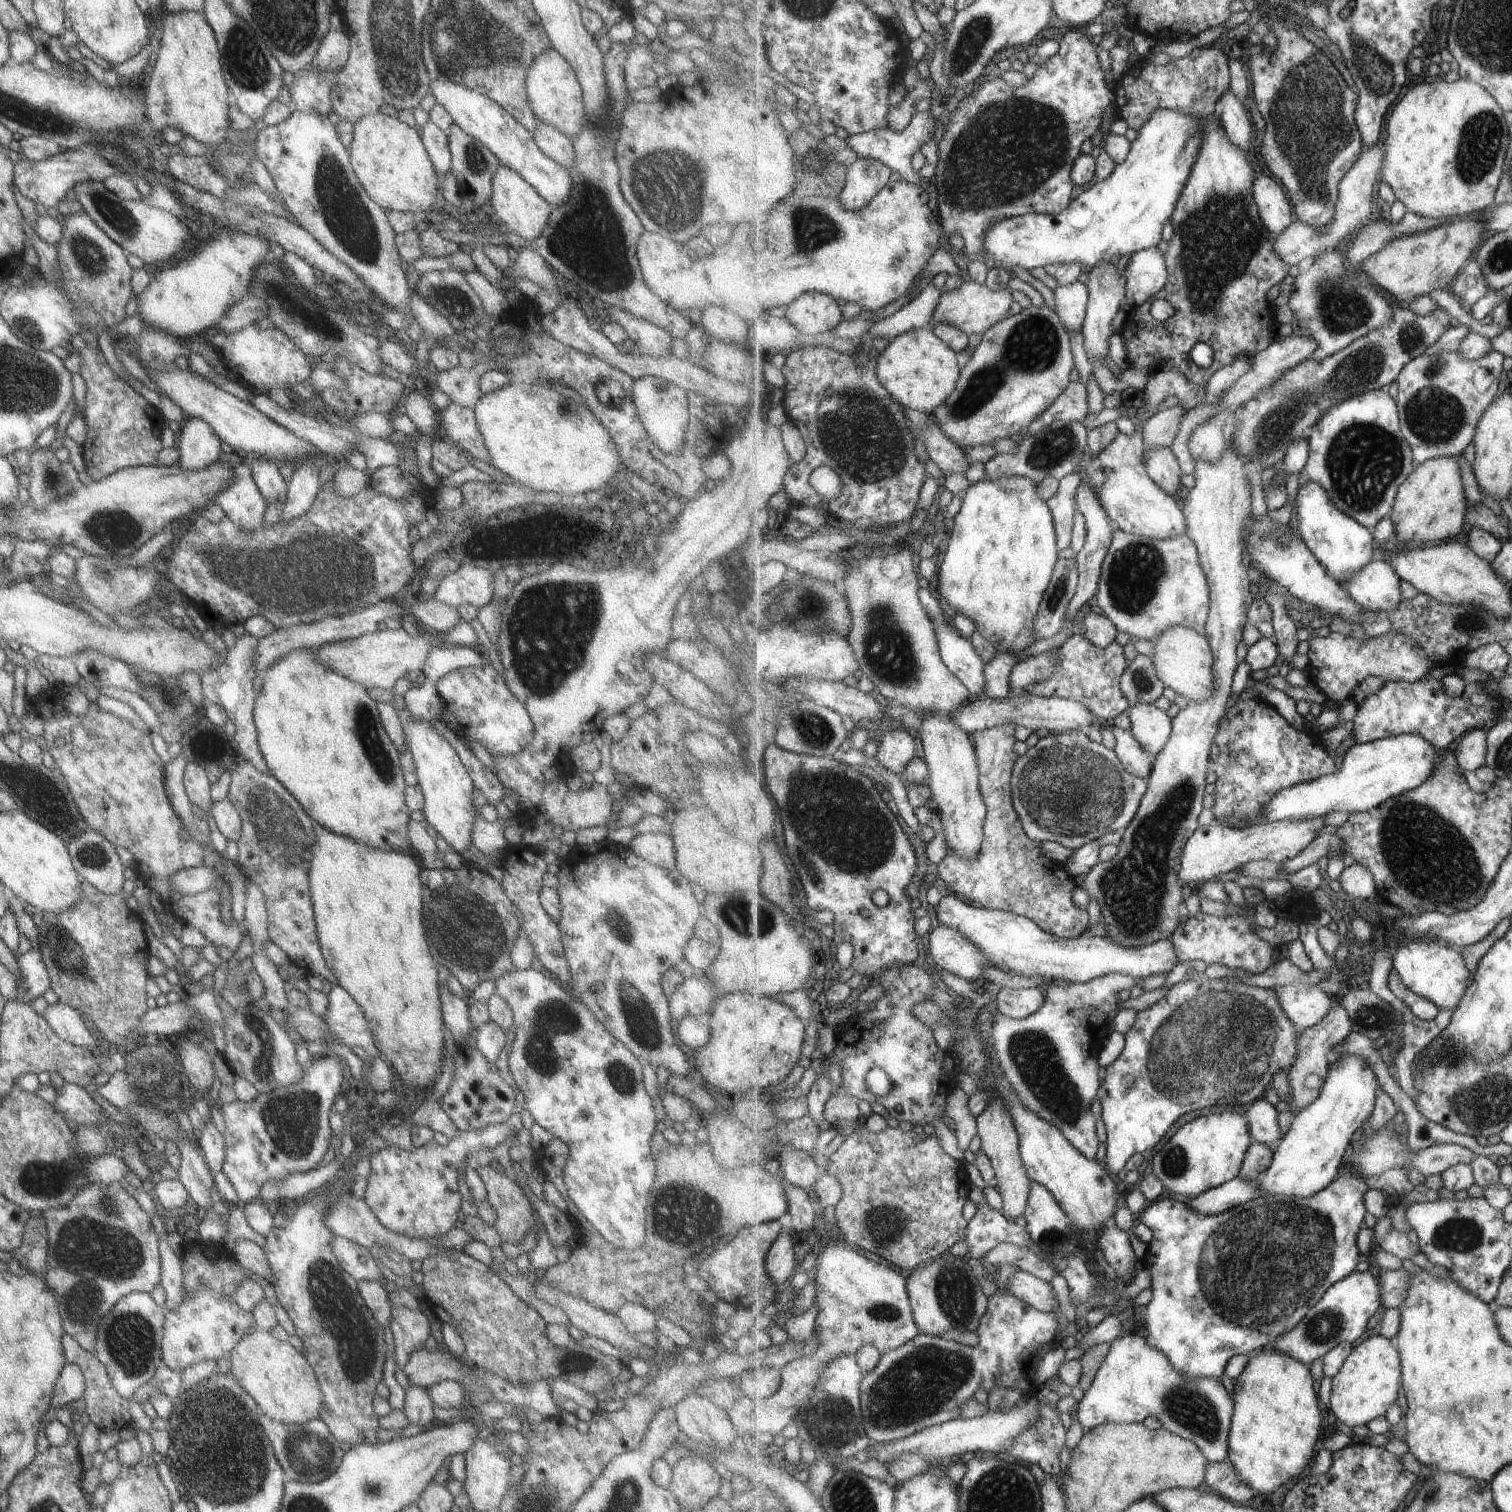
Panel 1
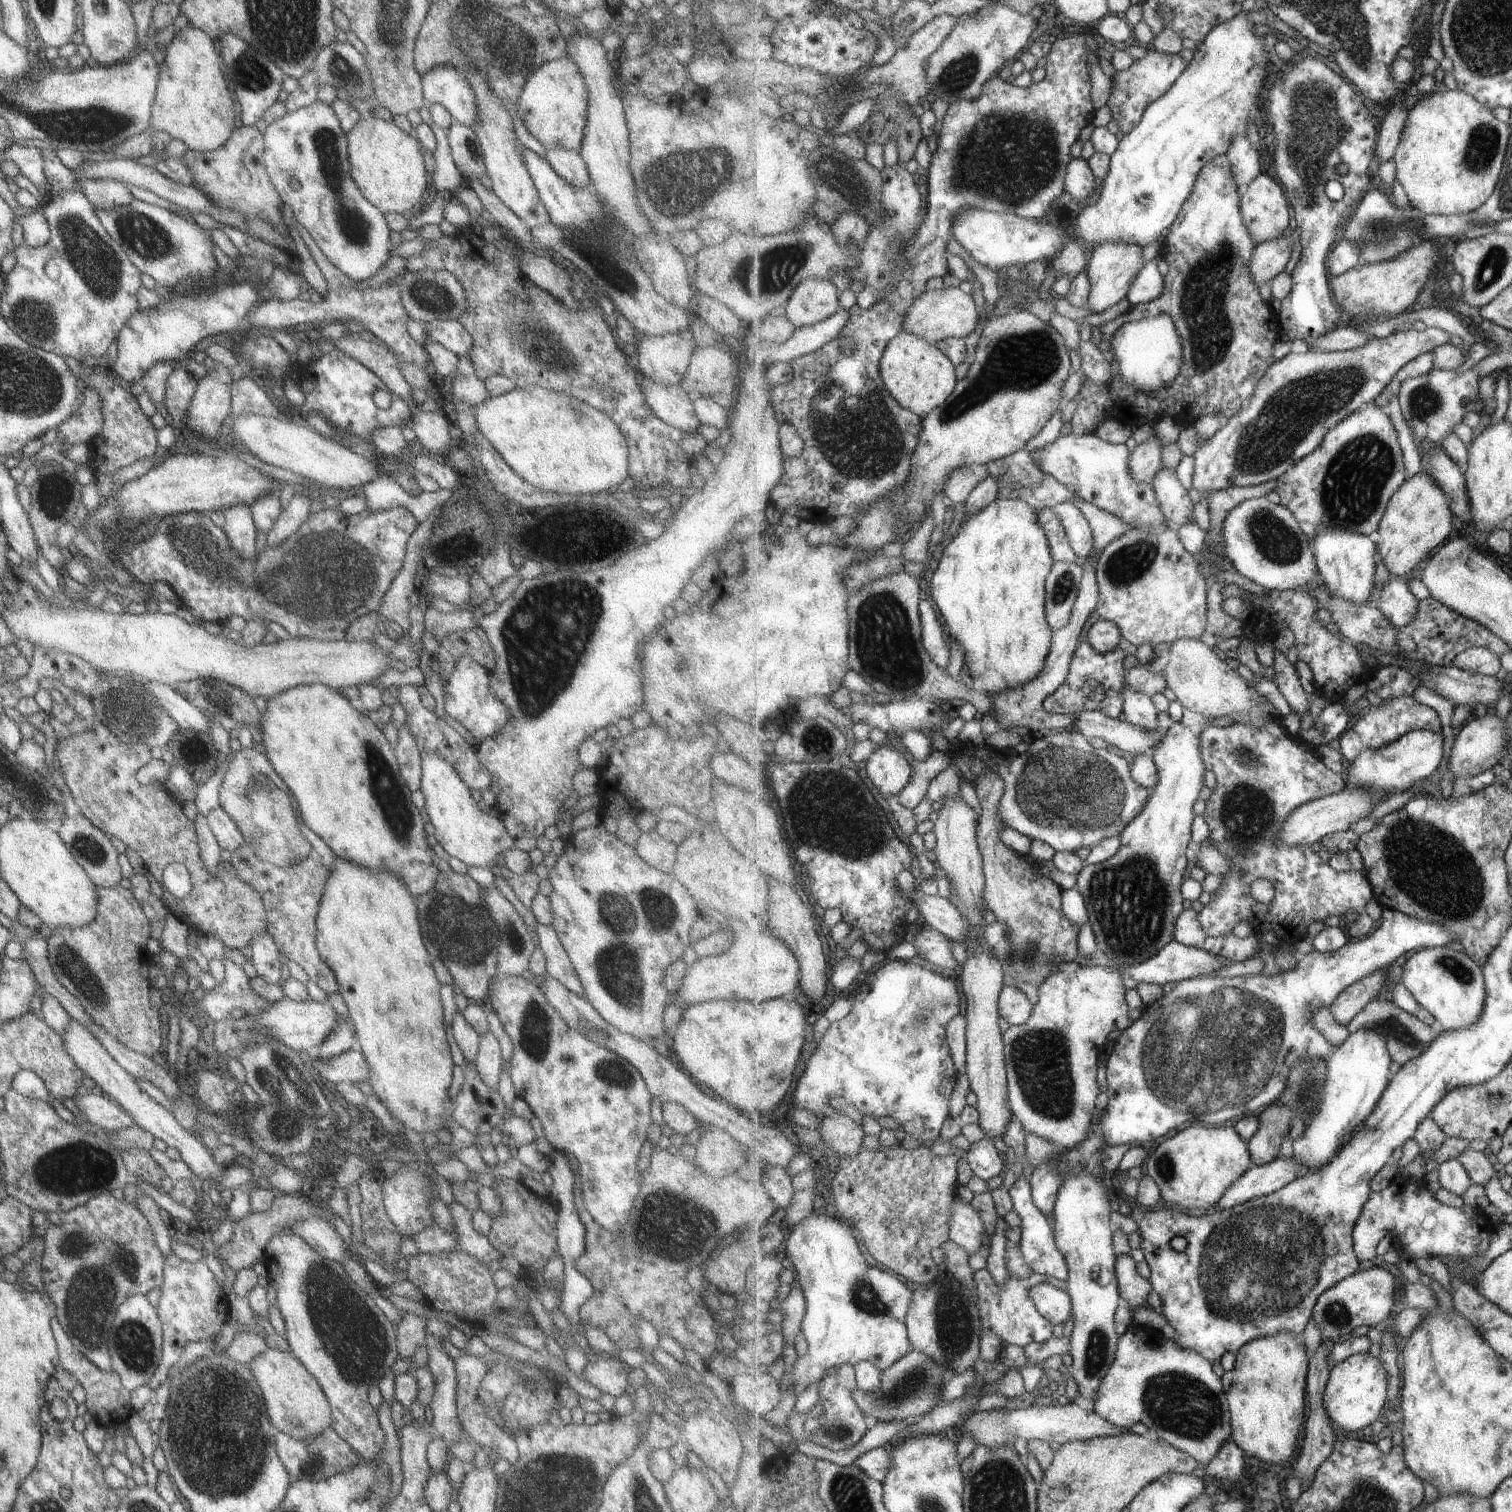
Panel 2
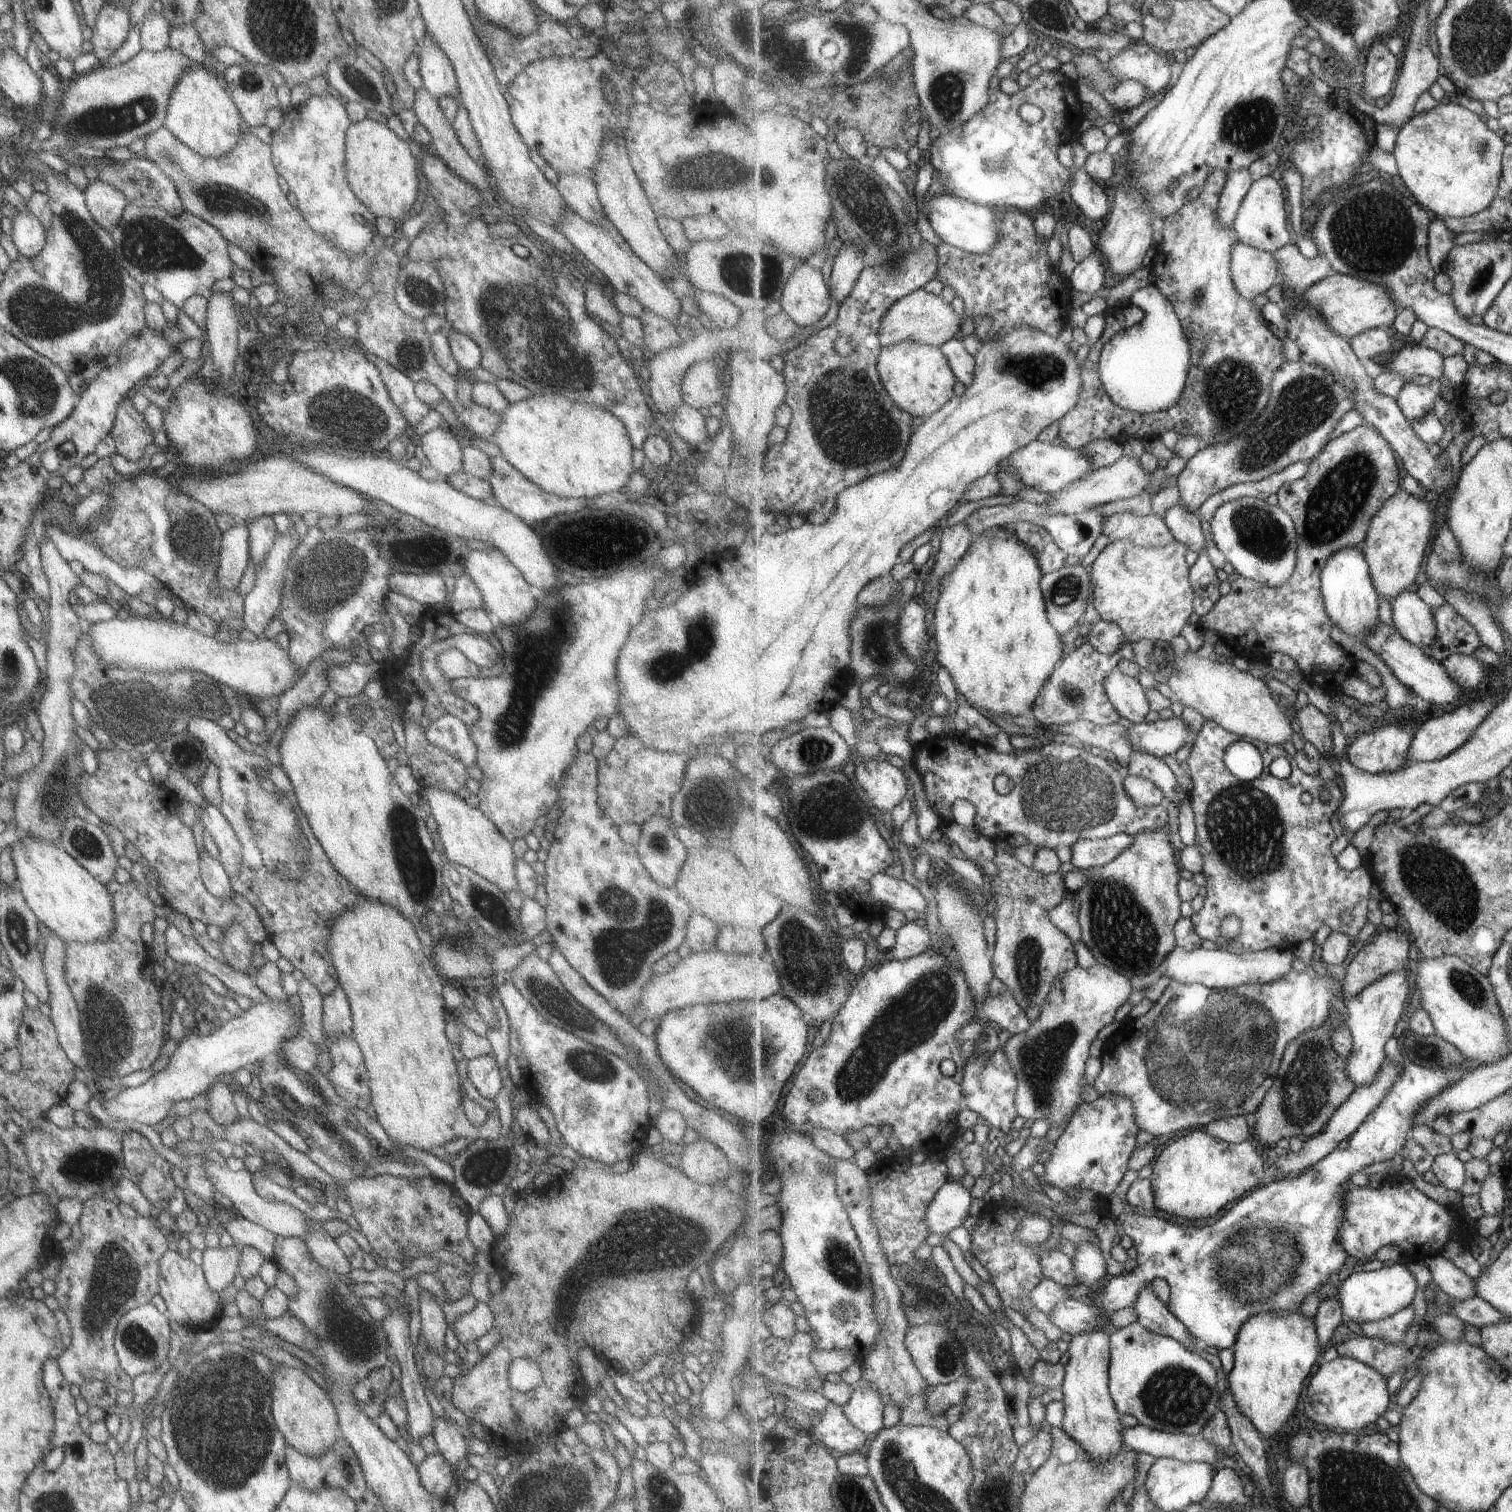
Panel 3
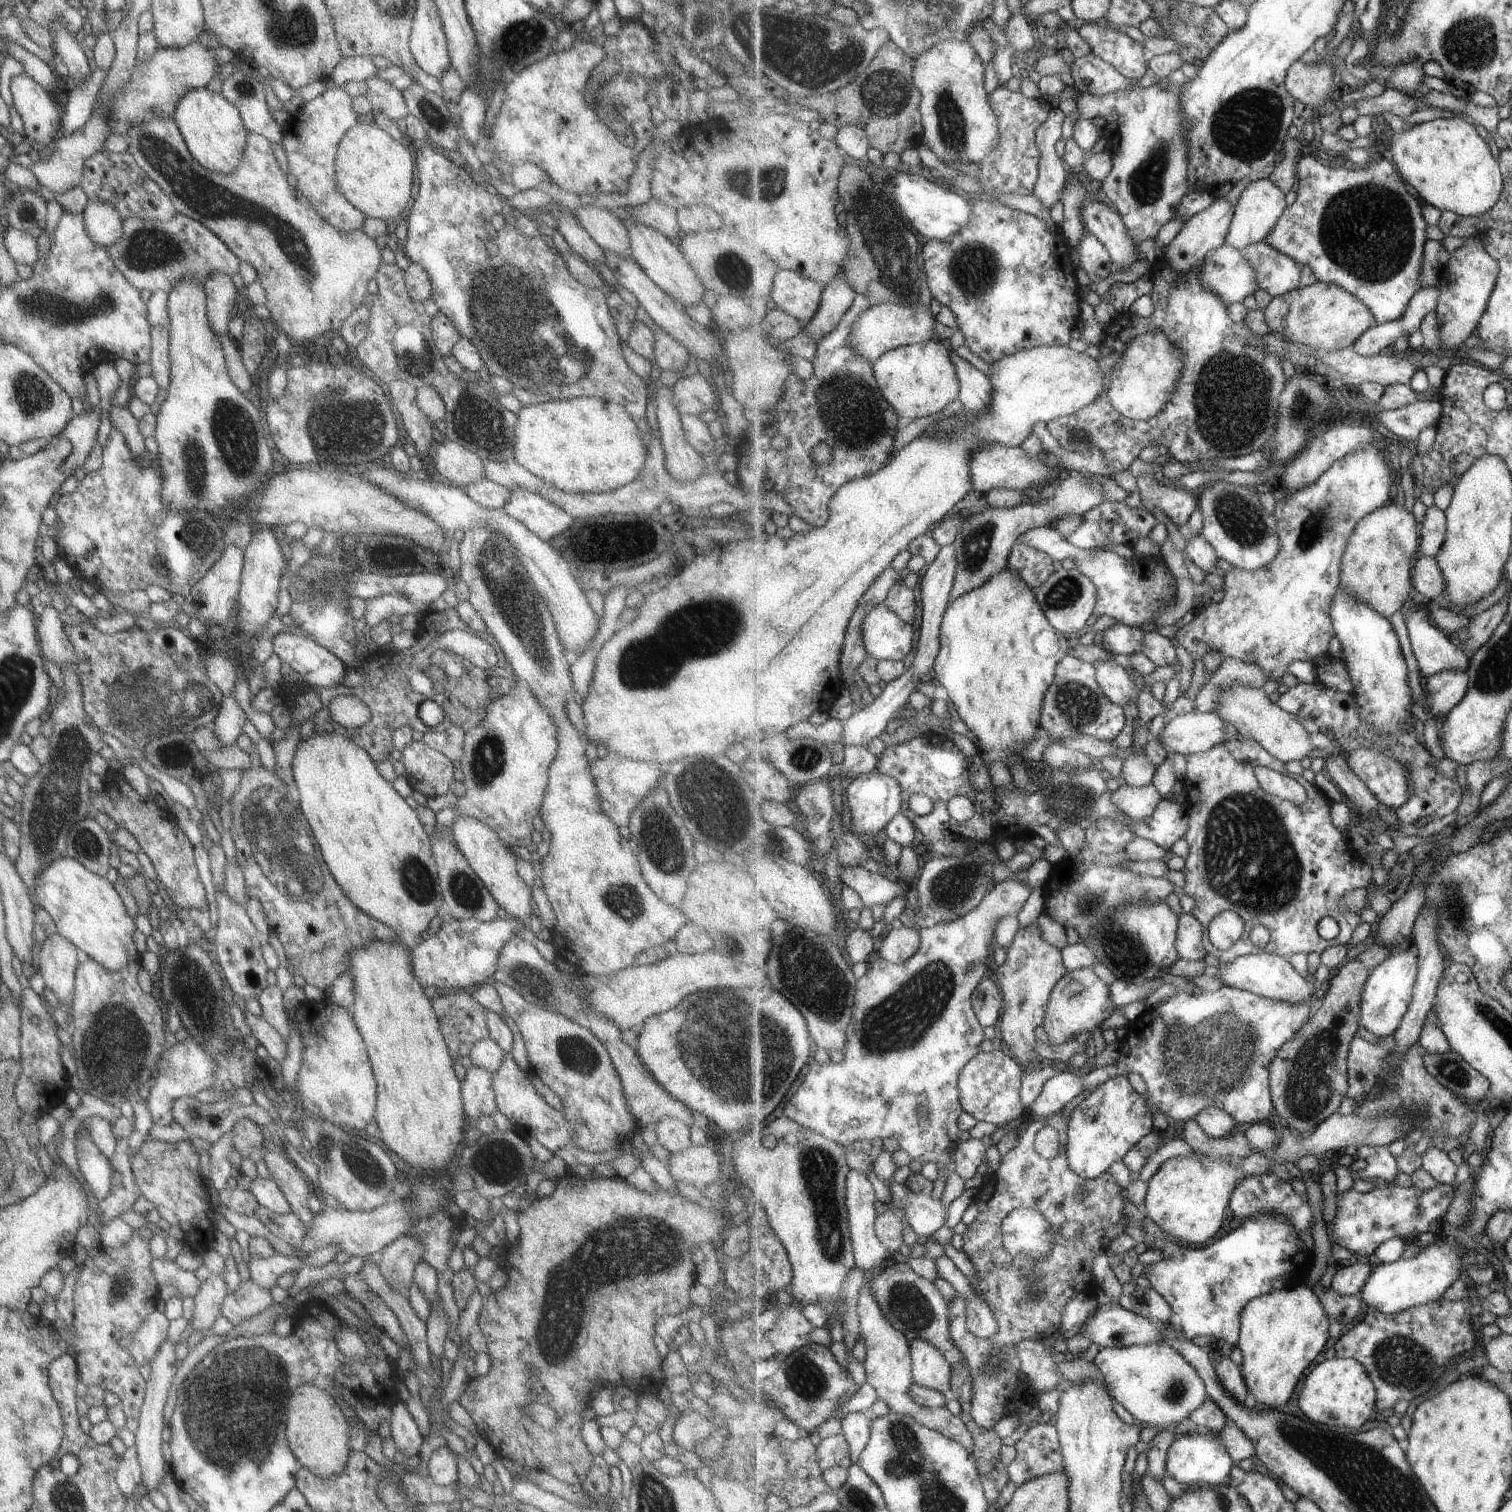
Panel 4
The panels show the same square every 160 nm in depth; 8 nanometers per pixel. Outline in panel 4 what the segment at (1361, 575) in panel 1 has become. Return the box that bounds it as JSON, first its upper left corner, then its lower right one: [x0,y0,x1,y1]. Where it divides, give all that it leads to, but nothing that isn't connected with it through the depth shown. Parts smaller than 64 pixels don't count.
[1406,608,1471,679]

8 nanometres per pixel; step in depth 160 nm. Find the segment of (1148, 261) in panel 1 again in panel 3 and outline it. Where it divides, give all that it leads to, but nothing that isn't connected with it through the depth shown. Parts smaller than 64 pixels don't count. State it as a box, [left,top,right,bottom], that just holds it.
[1099,284,1192,415]

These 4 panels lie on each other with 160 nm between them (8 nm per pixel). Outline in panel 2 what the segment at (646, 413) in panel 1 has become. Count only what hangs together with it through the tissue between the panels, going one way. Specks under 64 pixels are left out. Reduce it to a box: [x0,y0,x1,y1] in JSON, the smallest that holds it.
[639,376,700,434]

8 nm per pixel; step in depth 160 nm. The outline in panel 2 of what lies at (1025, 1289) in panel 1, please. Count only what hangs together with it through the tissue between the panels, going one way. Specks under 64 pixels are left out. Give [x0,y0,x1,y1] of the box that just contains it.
[1032,1282,1073,1326]

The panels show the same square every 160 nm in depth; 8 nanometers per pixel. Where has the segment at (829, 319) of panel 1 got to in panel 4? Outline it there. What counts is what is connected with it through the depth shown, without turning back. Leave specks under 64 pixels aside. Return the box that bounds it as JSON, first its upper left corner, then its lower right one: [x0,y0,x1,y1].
[768,269,824,323]

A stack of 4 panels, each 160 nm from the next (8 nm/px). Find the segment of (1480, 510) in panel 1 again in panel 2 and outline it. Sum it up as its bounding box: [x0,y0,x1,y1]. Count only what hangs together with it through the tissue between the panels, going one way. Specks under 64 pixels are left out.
[1420,447,1474,524]

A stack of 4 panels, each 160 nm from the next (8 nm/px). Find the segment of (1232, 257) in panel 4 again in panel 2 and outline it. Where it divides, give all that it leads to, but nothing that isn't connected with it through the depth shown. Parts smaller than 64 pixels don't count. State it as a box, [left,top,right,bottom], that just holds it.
[1252,228,1302,287]

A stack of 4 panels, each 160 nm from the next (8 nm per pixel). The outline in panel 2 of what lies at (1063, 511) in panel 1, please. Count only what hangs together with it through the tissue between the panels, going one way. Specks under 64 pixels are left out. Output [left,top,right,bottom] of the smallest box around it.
[1040,509,1077,563]

